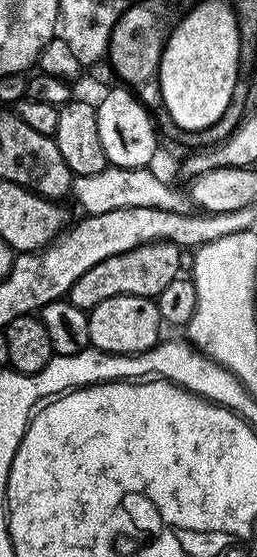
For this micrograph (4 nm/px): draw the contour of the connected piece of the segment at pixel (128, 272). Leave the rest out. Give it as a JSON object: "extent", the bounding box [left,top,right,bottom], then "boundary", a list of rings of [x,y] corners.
{"extent":[67,242,182,312],"boundary":[[[152,242],[131,252],[111,256],[95,264],[91,272],[83,272],[83,276],[75,280],[68,292],[67,301],[88,312],[103,300],[111,300],[111,296],[143,296],[156,299],[157,294],[163,292],[163,288],[167,288],[167,284],[171,284],[171,280],[175,280],[182,273],[181,254],[182,247],[173,242]]]}

